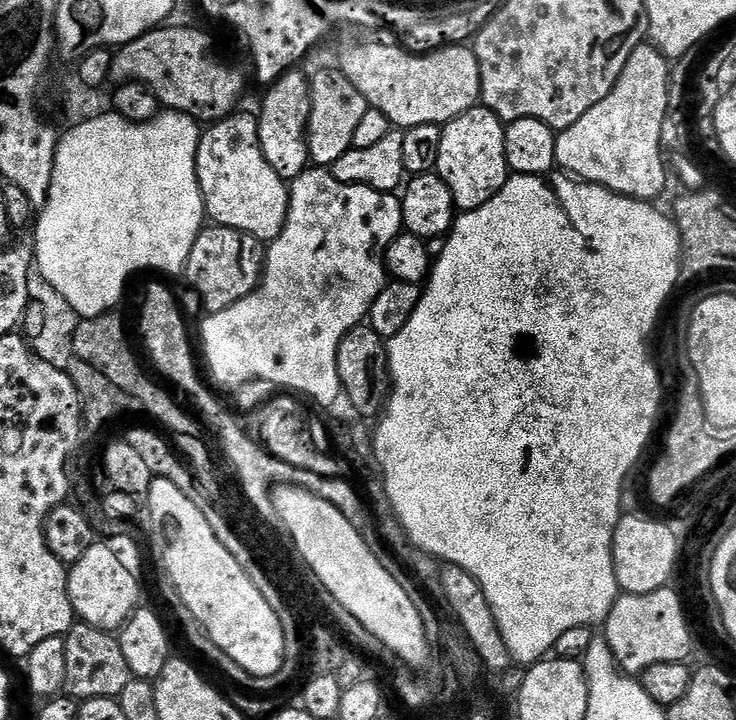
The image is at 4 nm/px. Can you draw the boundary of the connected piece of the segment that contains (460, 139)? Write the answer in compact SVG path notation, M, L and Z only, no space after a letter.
M477 106L463 112L442 128L442 147L438 150L436 175L450 186L450 194L454 198L460 212L478 210L478 206L486 206L502 186L510 179L506 162L506 142L504 141L504 121L491 112L489 108Z

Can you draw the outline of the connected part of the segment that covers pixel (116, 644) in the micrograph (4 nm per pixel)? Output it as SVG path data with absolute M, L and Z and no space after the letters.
M77 622L64 637L64 645L66 676L62 692L65 697L77 702L94 698L119 698L126 687L126 682L134 678L130 666L126 666L120 641L111 632L104 632L101 628Z

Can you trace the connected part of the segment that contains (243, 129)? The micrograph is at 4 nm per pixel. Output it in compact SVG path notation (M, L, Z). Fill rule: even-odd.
M233 114L203 129L200 145L196 151L196 173L204 199L204 210L207 219L213 225L245 232L261 242L271 242L278 238L284 223L288 220L290 188L278 174L274 174L270 162L266 162L262 154L257 117L240 115Z

